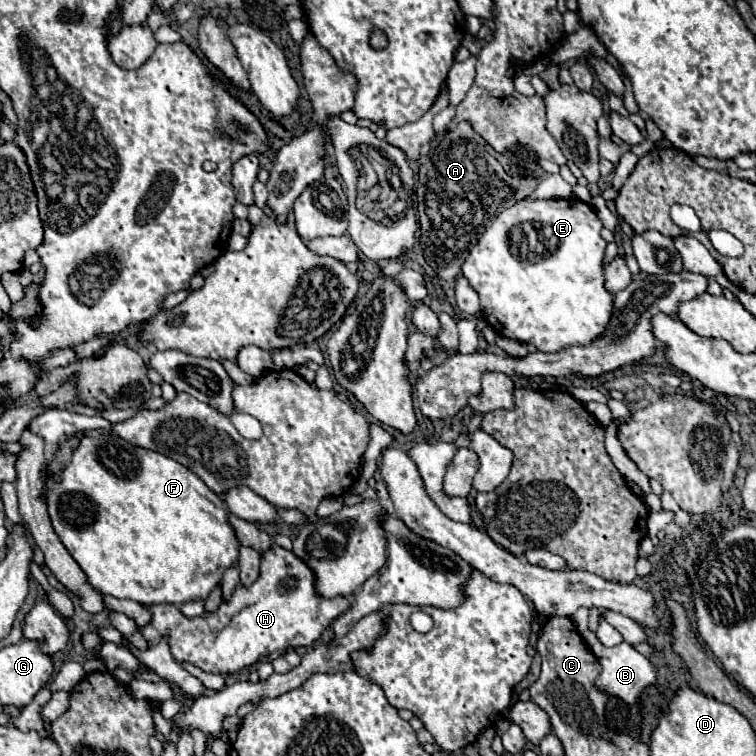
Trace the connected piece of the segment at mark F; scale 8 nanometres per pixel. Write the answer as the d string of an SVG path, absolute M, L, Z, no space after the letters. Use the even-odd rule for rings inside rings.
M92 433L80 435L80 443L78 443L78 447L74 447L70 463L58 475L48 477L48 481L46 481L46 503L48 503L48 515L52 517L54 531L60 537L62 545L68 549L68 553L74 557L74 561L80 565L80 569L86 573L88 583L98 593L104 593L104 595L112 595L118 599L132 599L132 601L138 601L144 605L158 605L158 603L180 605L180 603L194 601L194 599L206 599L208 593L212 591L212 587L222 581L224 569L238 561L238 539L234 535L234 529L226 521L226 509L222 509L222 499L216 493L212 493L204 485L204 481L200 477L196 477L190 469L186 469L184 465L180 465L174 459L164 457L156 451L134 447L114 433L106 433L106 435L98 435L98 437Z

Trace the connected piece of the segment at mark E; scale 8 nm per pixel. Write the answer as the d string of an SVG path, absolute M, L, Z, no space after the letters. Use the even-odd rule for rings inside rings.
M576 199L518 201L514 207L504 209L470 249L462 265L462 275L480 295L480 309L490 327L502 337L532 343L546 353L572 345L588 345L602 335L612 315L614 295L604 289L602 259L606 241L600 237L600 229L602 223L594 209Z

